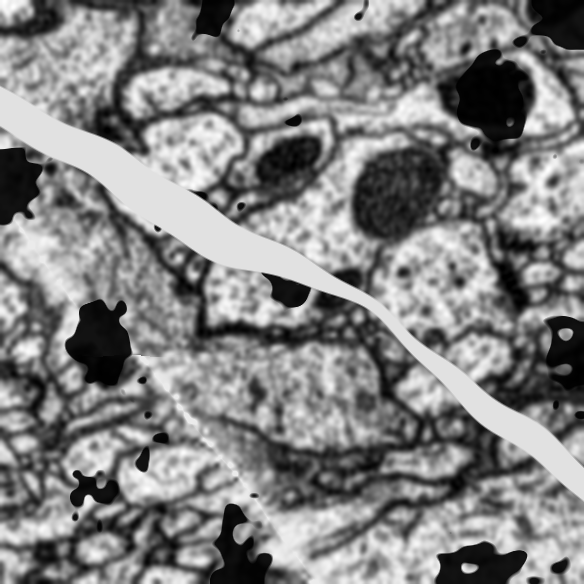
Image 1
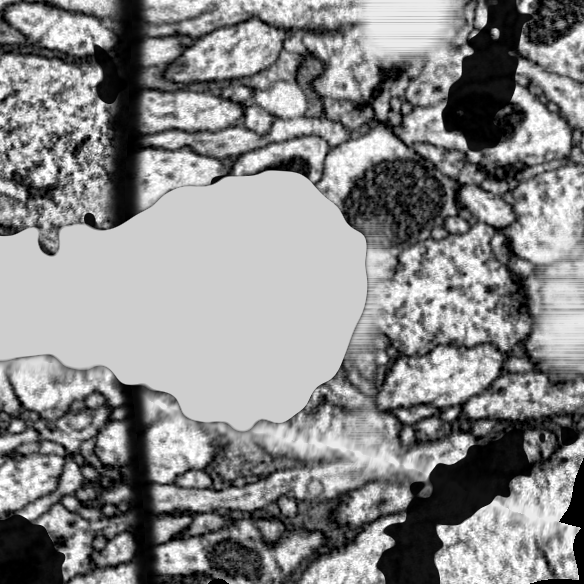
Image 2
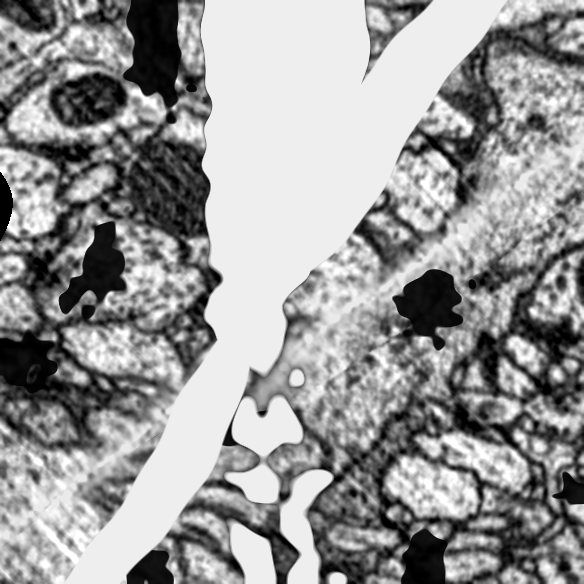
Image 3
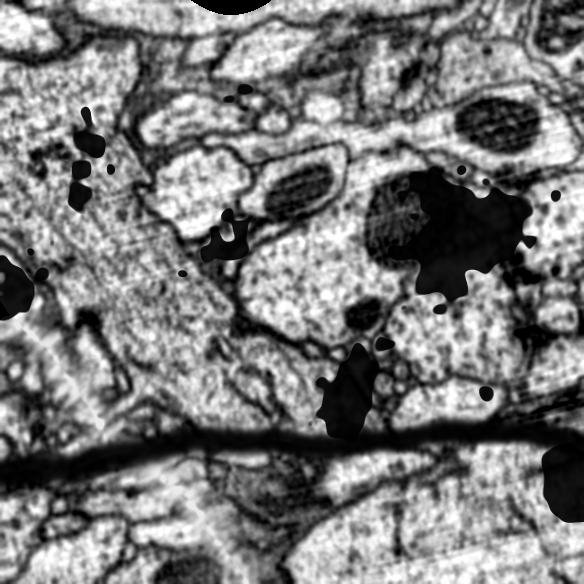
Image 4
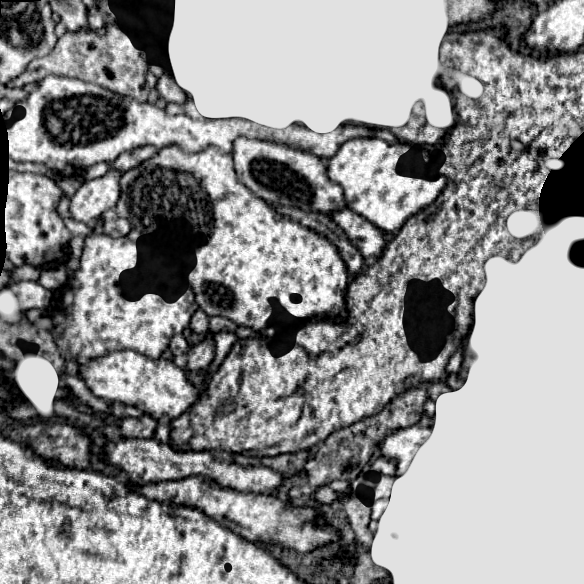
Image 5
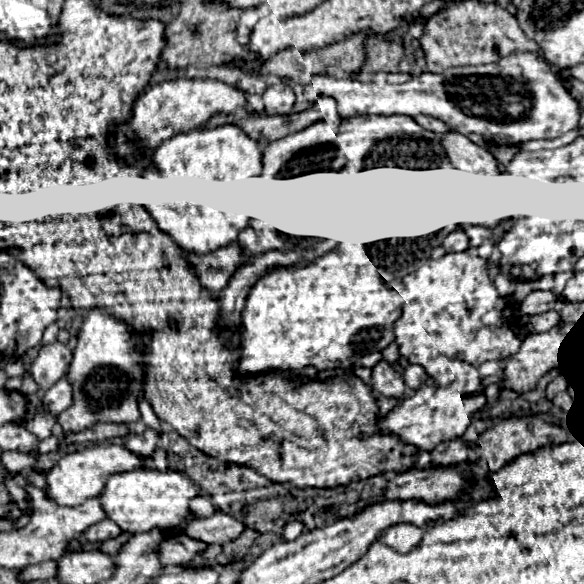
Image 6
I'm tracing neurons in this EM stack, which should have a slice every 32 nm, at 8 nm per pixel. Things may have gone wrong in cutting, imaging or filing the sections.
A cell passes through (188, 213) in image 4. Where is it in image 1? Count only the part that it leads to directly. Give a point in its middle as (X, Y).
(186, 156)

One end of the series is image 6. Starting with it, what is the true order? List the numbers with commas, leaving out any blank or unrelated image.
6, 1, 5, 4, 3, 2

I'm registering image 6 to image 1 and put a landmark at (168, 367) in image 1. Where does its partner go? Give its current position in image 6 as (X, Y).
(175, 406)

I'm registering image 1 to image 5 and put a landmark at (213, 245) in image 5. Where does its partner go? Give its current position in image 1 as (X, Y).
(354, 229)

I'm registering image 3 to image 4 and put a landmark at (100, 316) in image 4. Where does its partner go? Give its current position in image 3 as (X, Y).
(472, 325)

